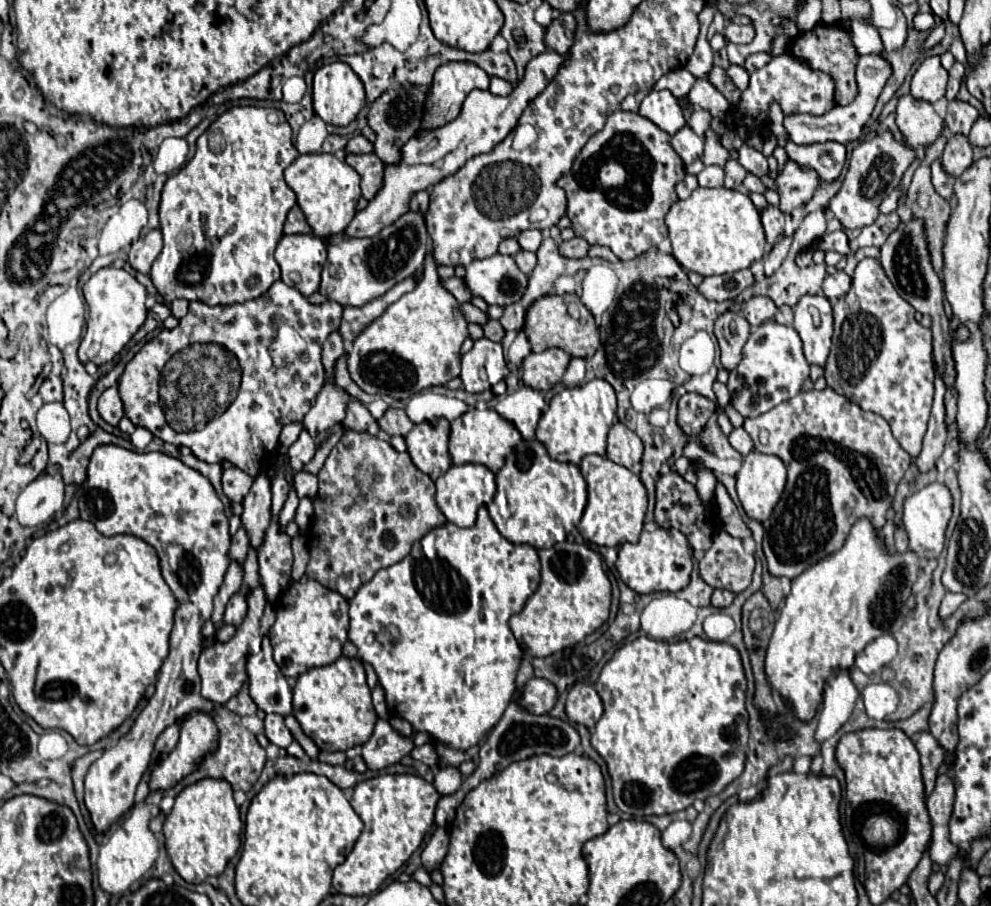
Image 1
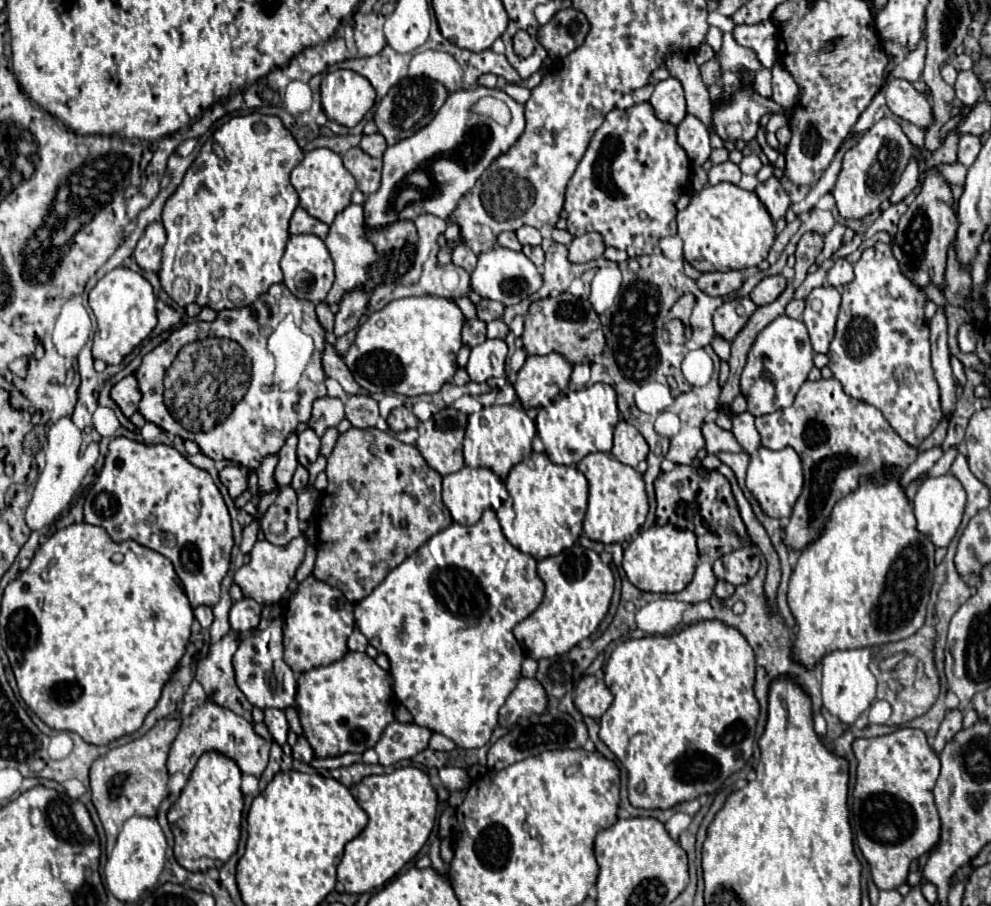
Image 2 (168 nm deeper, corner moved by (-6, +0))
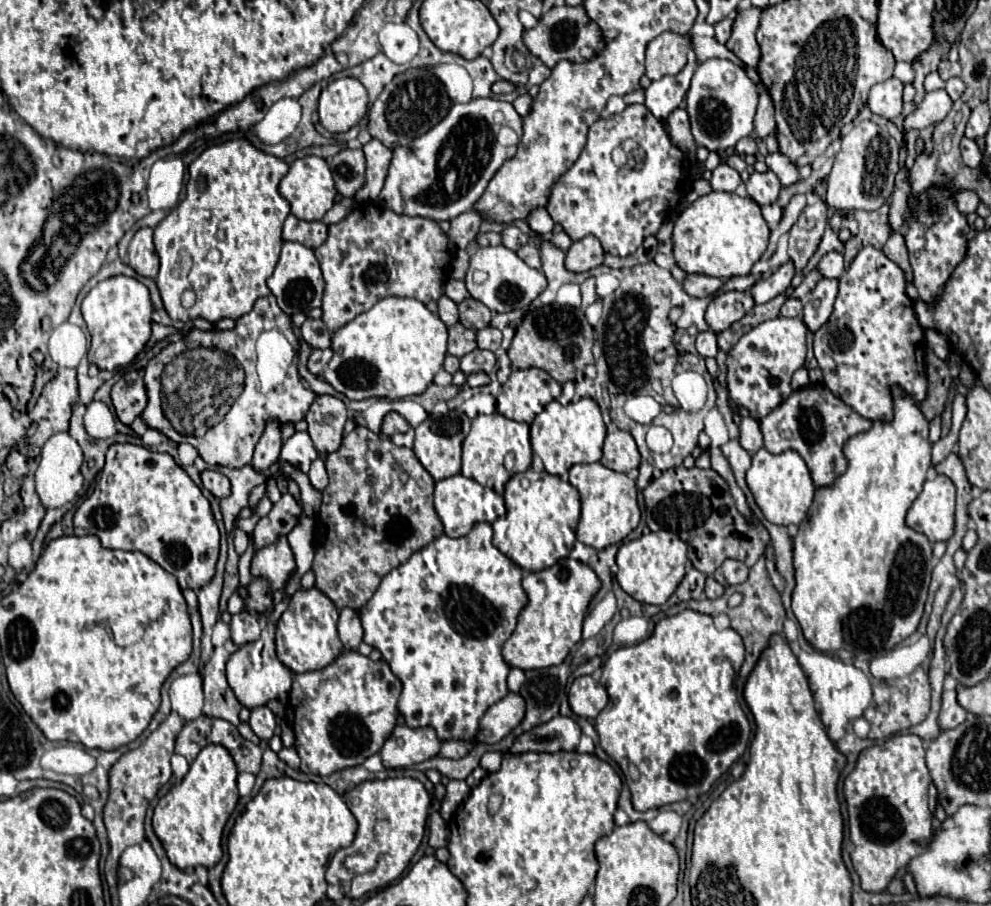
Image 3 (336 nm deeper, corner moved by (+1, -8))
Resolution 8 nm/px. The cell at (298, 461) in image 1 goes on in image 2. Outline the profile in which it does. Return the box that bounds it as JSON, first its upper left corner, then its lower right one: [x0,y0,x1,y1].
[297,428,319,468]

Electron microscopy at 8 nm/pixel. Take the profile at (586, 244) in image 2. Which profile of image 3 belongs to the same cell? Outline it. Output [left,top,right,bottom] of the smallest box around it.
[566,236,604,272]

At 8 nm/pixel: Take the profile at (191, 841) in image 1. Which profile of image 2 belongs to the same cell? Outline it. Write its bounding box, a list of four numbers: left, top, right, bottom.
[167,752,241,872]

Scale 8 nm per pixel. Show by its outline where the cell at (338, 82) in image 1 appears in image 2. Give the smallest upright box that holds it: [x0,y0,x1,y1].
[321,70,375,126]

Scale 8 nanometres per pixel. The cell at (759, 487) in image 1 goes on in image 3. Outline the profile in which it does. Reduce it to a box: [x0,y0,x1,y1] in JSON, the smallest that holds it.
[746,448,816,526]

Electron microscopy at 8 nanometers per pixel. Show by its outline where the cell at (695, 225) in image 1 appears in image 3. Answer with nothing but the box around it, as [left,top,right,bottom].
[672,190,768,280]

